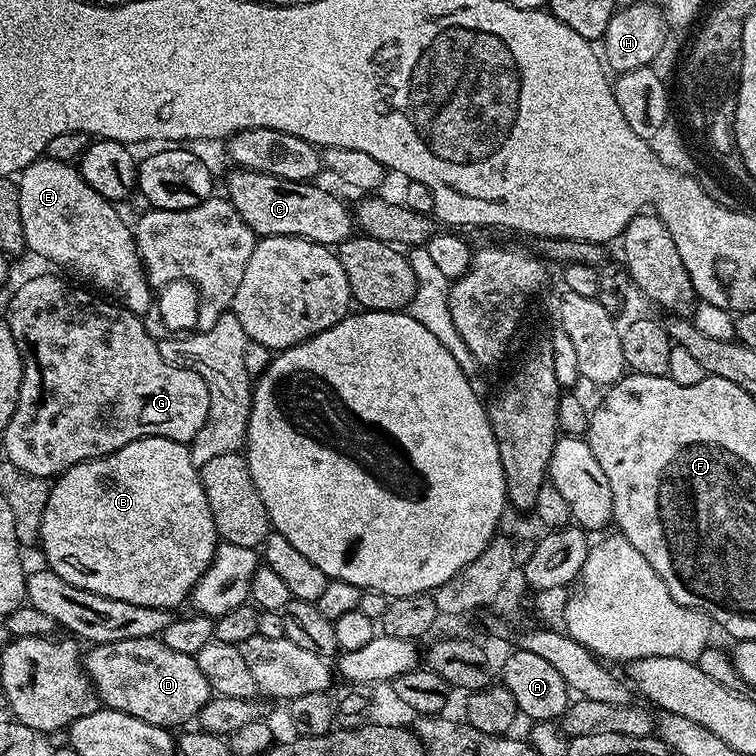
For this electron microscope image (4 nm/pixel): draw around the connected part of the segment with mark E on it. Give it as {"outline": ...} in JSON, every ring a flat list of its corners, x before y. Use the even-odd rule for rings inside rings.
{"outline":[[41,158,19,173,18,183,22,230,29,253,32,251,34,255,41,256,52,264,61,264,62,267,69,268,74,275,89,280,93,284,91,287,97,293,111,298,129,312,143,314,153,306,154,289,144,274,144,266,140,261,140,254,136,249,136,238,129,221,127,224,120,217,120,212,116,209,119,207,113,201,102,198,102,194,98,194,98,190,94,190,86,182,86,178,82,178,79,167,73,166,66,160]]}

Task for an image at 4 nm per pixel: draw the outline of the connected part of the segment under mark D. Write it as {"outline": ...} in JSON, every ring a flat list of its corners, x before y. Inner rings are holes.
{"outline":[[130,638,91,645,83,653,82,668,103,707,169,730,179,729,184,726,179,724,187,720,195,721,202,706,206,706,214,695,206,682,206,674,198,670,196,658,190,654,177,654,160,638]]}

